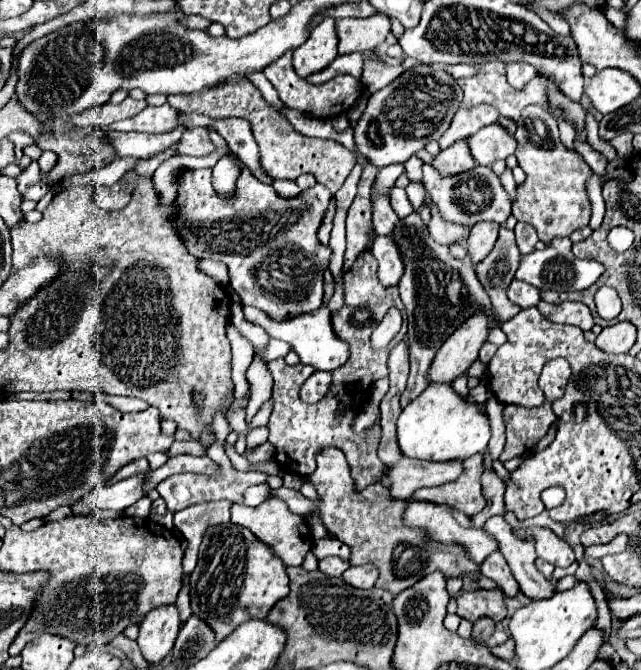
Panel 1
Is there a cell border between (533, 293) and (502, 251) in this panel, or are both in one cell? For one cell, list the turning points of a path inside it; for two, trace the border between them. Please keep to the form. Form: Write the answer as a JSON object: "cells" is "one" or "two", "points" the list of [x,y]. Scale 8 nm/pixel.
{"cells":"two","points":[[514,279],[511,282],[511,284],[509,284],[506,293],[509,297],[509,300],[517,304],[517,306],[520,306],[522,309]]}

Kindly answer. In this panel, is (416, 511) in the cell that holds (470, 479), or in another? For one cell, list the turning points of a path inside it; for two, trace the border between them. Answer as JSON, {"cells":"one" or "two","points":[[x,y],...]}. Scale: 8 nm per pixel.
{"cells":"two","points":[[410,499],[414,501],[430,502],[431,504],[445,505],[449,508],[460,510],[461,512],[467,514],[467,516],[471,517]]}

